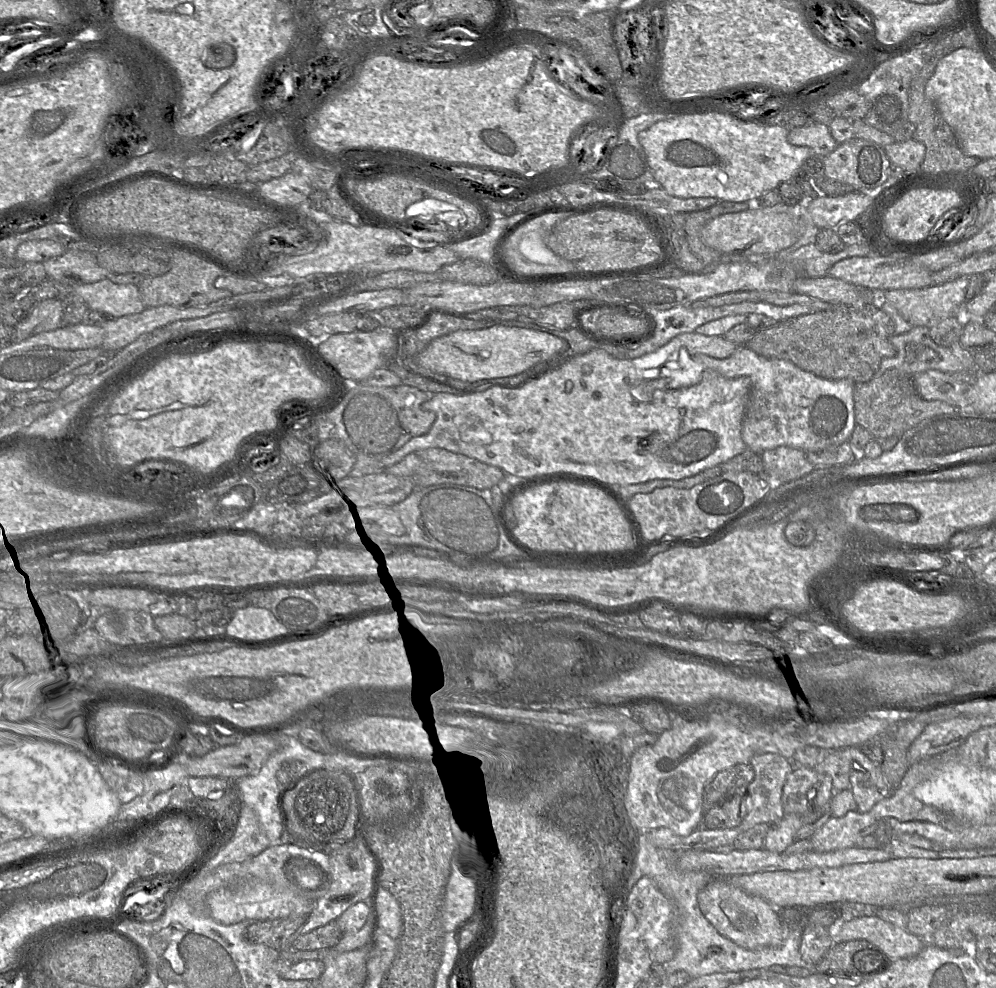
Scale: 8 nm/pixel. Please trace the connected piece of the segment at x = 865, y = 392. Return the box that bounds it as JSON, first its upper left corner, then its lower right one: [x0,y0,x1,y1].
[854,369,957,439]

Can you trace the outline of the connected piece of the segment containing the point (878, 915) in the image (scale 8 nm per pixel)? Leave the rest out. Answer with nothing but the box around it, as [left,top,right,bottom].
[827,908,927,961]

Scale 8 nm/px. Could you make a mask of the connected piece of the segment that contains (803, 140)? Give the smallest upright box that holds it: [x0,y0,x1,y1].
[788,123,839,158]

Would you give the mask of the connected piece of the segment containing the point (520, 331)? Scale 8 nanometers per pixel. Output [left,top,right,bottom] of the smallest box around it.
[417,326,569,382]

